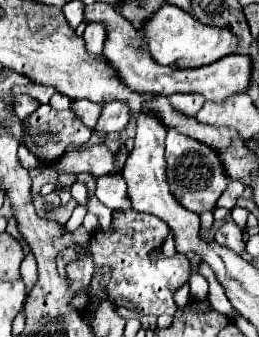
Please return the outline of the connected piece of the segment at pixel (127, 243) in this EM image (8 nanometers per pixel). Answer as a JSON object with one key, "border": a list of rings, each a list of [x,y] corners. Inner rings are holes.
{"border":[[[134,209],[114,211],[110,229],[100,229],[92,233],[86,249],[94,259],[94,269],[102,265],[110,265],[112,269],[112,277],[104,285],[106,301],[114,303],[116,307],[126,307],[142,315],[162,315],[162,313],[174,315],[176,313],[176,303],[172,297],[176,289],[188,281],[190,261],[183,254],[166,257],[162,252],[155,261],[150,259],[150,252],[155,248],[161,248],[168,233],[169,227],[162,219],[148,213],[138,213]],[[102,235],[106,235],[112,241],[112,245]]]}

